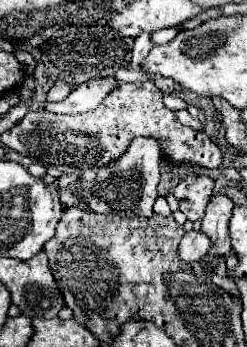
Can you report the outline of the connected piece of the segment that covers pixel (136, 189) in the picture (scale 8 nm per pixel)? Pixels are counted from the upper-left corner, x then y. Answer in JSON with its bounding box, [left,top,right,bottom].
[60,139,160,217]

